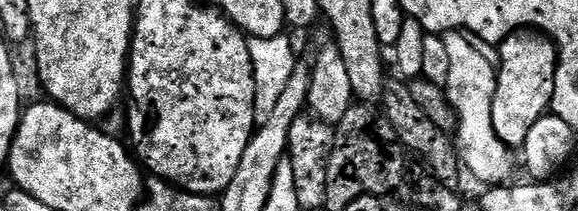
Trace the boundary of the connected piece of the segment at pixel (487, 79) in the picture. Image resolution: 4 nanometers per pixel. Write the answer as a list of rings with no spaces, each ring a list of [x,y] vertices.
[[[450,31],[444,36],[447,57],[451,57],[451,73],[447,84],[449,104],[457,114],[455,142],[466,172],[469,171],[484,185],[501,185],[513,175],[513,159],[510,148],[495,133],[491,121],[491,105],[495,97],[497,73],[495,64],[487,61],[479,49],[475,49],[473,39],[460,31]]]

